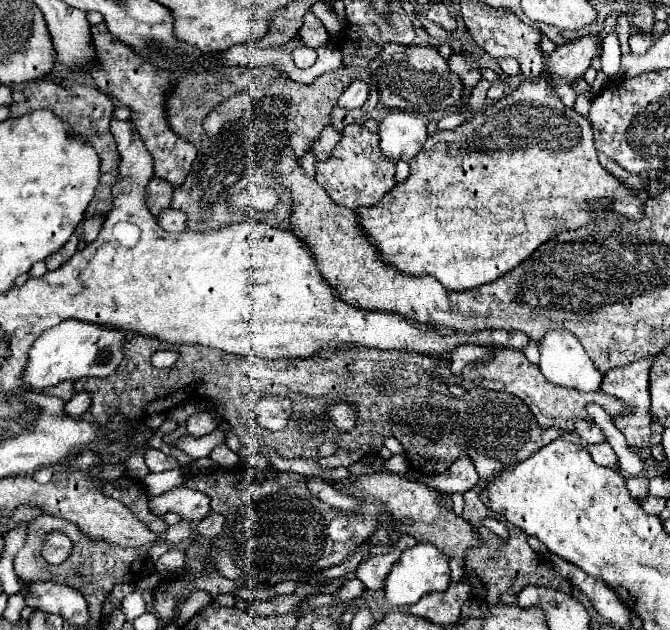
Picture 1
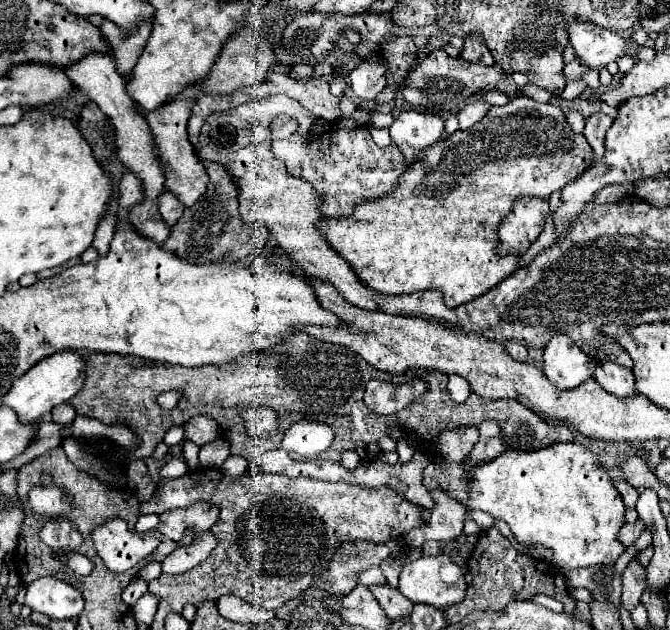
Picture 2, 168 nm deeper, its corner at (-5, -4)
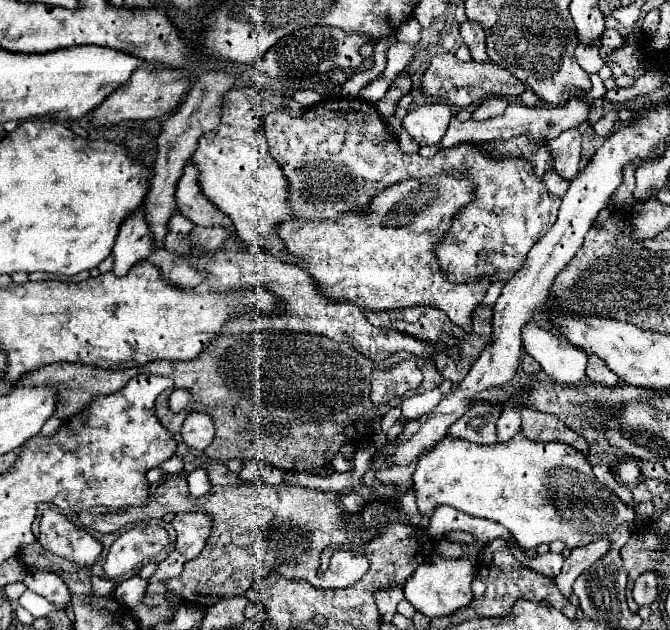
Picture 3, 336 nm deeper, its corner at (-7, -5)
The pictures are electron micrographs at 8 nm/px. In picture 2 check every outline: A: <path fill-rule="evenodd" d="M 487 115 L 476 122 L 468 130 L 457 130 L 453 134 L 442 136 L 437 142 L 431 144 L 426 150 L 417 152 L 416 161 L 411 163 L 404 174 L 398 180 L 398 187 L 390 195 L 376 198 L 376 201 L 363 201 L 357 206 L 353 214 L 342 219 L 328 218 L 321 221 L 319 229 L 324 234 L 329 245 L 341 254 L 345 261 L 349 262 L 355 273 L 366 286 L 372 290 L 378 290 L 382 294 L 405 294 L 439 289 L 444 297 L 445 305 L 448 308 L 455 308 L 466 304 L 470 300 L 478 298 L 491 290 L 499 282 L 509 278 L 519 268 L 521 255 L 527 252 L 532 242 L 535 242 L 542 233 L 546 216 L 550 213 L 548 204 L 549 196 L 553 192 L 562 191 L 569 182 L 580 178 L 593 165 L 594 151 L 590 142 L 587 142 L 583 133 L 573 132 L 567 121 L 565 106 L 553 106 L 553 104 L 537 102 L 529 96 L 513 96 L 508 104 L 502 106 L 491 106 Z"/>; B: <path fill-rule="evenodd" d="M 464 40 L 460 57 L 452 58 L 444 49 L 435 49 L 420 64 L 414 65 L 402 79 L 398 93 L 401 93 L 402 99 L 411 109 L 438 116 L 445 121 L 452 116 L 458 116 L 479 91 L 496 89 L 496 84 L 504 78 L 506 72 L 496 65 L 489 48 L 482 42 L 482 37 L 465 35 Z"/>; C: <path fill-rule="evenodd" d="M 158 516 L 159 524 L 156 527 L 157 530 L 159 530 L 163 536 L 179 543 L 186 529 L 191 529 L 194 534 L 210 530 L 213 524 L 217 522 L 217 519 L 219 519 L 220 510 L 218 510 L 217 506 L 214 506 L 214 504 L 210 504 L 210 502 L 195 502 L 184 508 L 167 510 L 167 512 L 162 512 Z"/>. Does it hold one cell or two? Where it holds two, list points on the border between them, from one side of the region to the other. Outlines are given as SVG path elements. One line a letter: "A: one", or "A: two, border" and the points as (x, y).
A: two, border (547, 201), (534, 196), (521, 197), (512, 205), (498, 226), (498, 251), (521, 254)
B: two, border (460, 57), (466, 61), (478, 61), (485, 65), (495, 65)
C: one

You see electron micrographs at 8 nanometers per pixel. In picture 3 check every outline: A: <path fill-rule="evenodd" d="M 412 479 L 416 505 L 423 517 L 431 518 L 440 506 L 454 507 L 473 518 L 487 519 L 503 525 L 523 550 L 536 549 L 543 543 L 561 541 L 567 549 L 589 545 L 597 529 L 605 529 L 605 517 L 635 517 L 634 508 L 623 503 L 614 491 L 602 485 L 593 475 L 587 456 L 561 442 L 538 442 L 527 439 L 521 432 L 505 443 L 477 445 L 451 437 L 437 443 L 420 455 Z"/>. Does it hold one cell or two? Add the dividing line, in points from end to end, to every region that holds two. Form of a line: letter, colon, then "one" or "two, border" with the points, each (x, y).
A: one

